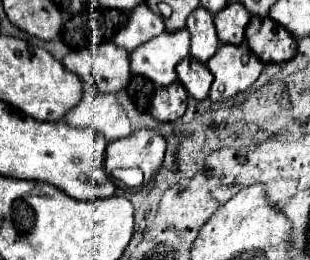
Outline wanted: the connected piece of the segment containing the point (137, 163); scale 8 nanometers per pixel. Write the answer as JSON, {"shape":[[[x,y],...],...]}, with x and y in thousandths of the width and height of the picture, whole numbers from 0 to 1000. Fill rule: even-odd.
{"shape":[[[477,496],[439,504],[432,519],[419,519],[406,535],[381,535],[368,550],[348,550],[348,565],[342,565],[342,619],[335,619],[342,665],[361,681],[361,658],[368,650],[445,642],[465,665],[458,719],[471,719],[503,681],[503,665],[510,665],[510,650],[523,635],[523,612],[529,612],[529,581],[535,581],[535,542],[503,504],[477,504]]]}

